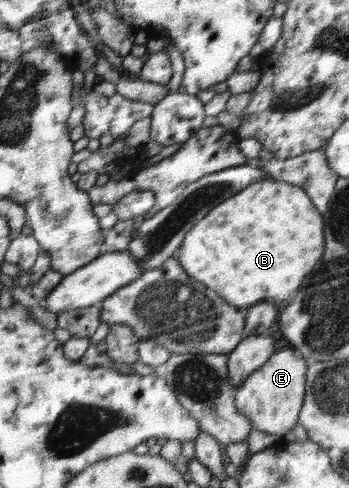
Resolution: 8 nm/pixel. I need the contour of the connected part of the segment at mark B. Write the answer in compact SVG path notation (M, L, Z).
M272 178L250 183L206 213L184 237L180 245L180 266L204 285L224 295L229 304L251 307L268 301L288 301L300 289L302 279L314 269L324 253L324 223L310 196L298 185Z

